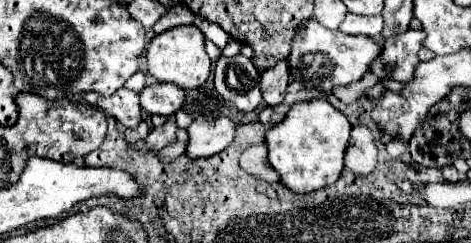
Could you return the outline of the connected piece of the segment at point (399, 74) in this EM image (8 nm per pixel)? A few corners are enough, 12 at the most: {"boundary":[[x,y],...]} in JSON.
{"boundary":[[423,31],[383,41],[369,71],[379,79],[411,81]]}

